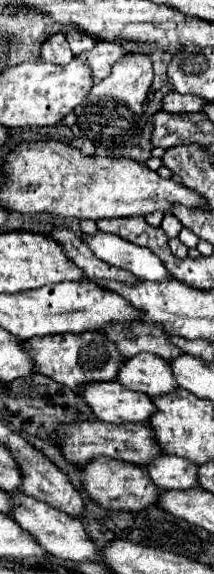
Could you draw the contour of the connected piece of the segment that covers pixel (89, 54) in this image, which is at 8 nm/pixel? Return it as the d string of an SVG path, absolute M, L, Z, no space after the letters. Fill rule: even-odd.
M96 43L96 47L92 51L86 51L84 55L80 55L80 59L92 67L92 79L102 81L110 75L112 65L124 55L126 55L126 49L122 49L120 45Z

